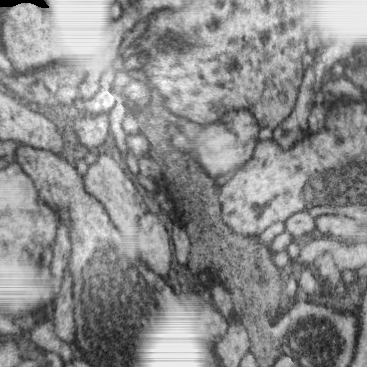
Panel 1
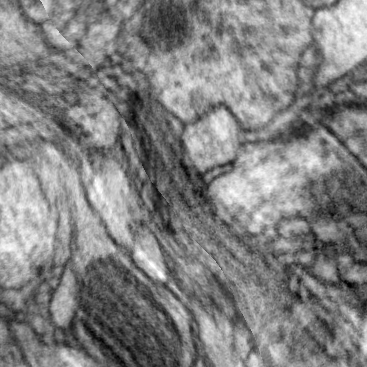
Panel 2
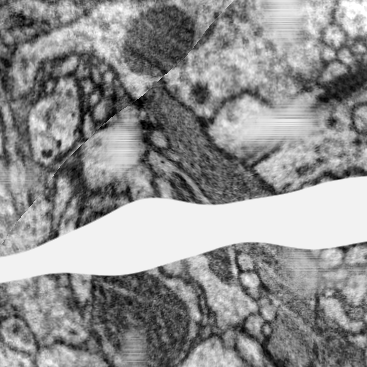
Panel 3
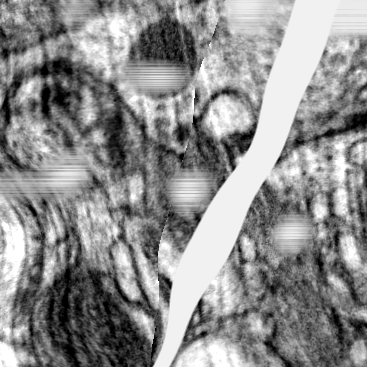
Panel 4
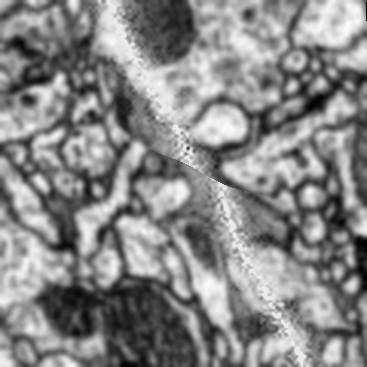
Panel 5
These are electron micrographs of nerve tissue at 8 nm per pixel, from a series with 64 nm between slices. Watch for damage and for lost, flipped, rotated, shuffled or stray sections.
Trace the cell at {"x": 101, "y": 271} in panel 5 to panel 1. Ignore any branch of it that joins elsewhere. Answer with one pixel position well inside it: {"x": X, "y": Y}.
{"x": 64, "y": 308}

